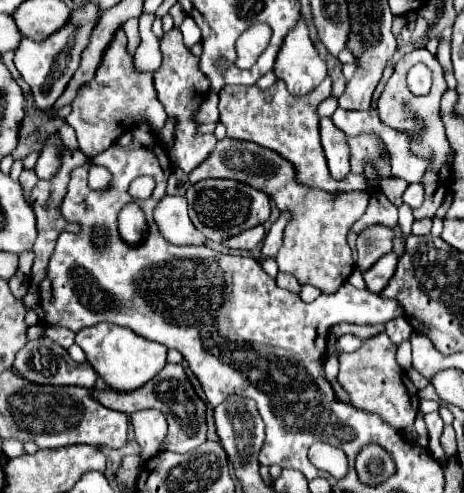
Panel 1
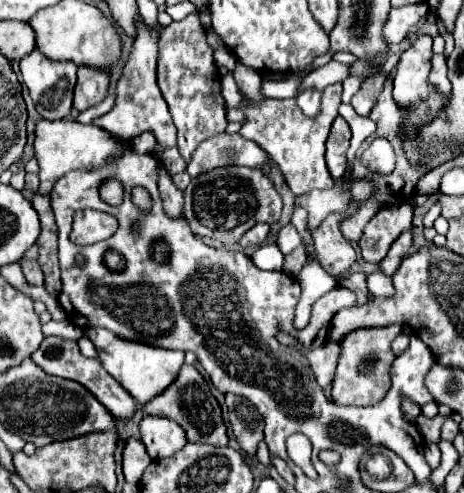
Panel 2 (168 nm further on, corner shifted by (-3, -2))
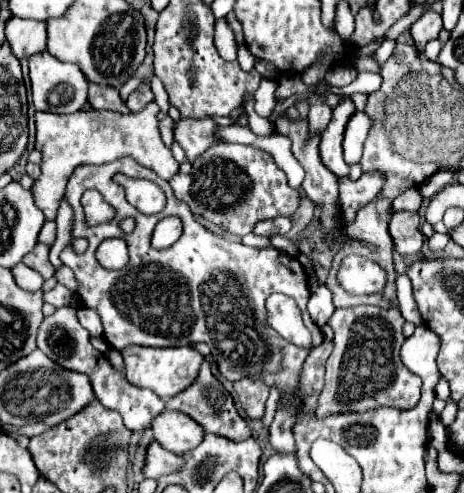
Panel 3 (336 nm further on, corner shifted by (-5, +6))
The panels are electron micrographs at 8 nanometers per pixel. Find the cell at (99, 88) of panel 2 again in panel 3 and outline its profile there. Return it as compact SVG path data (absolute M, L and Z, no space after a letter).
M89 84L89 104L95 110L113 110L119 114L129 114L129 108L123 104L119 92L111 86Z

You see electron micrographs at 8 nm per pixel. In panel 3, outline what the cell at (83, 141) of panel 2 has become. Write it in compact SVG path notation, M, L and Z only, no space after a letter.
M155 100L147 104L147 108L143 108L141 112L125 116L109 110L81 110L69 116L36 112L35 148L43 154L43 162L41 176L35 180L31 192L37 208L45 214L45 218L53 220L57 216L63 198L63 188L73 170L81 164L103 164L123 156L131 156L165 180L175 176L179 172L179 162L173 158L171 150L161 140L157 114L159 106Z

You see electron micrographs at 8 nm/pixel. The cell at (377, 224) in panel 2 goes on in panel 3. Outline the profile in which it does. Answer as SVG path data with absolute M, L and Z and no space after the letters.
M407 188L403 190L395 200L393 200L393 210L401 212L401 210L419 210L423 204L423 196L419 192L419 188Z

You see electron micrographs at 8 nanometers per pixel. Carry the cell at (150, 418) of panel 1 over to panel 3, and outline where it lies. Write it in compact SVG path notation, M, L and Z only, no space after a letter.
M165 410L163 414L159 414L153 420L151 430L155 434L155 440L165 450L175 454L197 448L205 436L205 430L193 418L175 410Z

